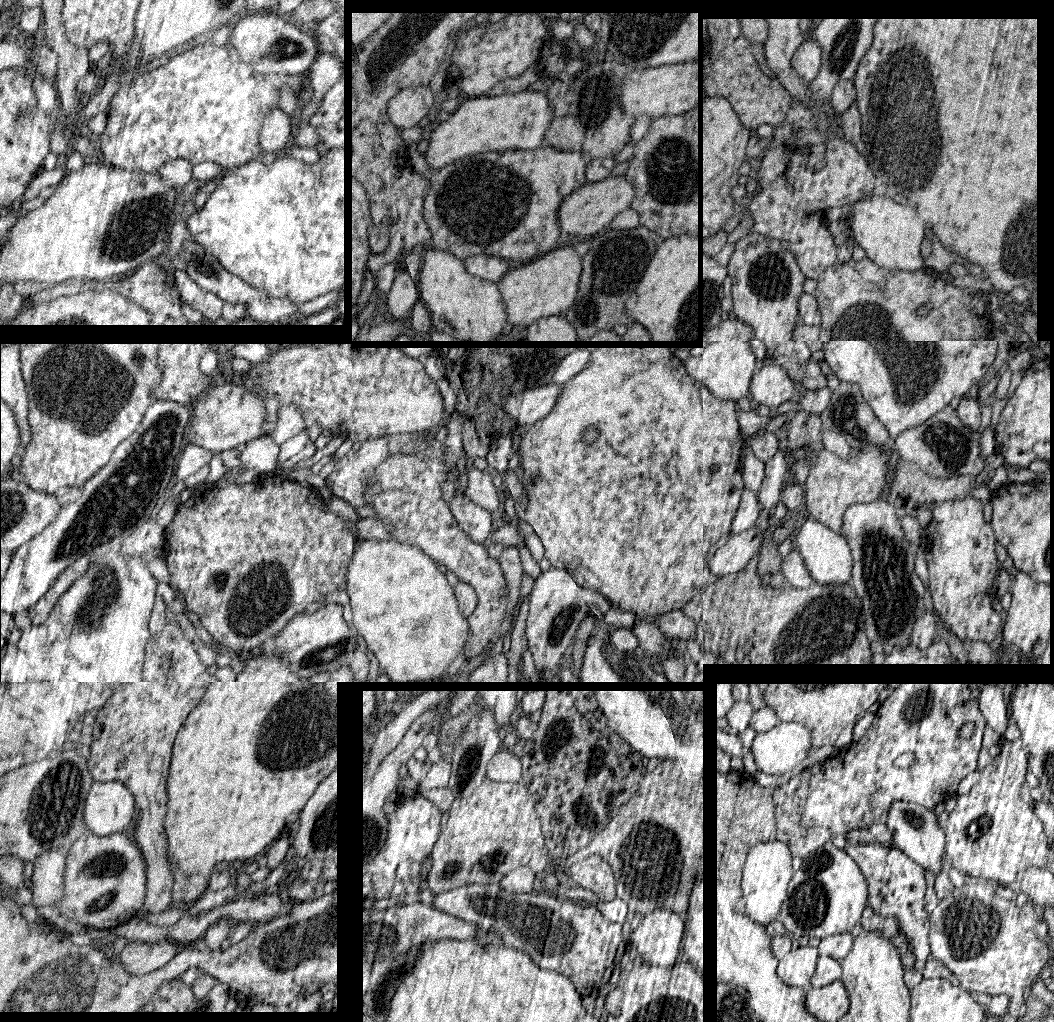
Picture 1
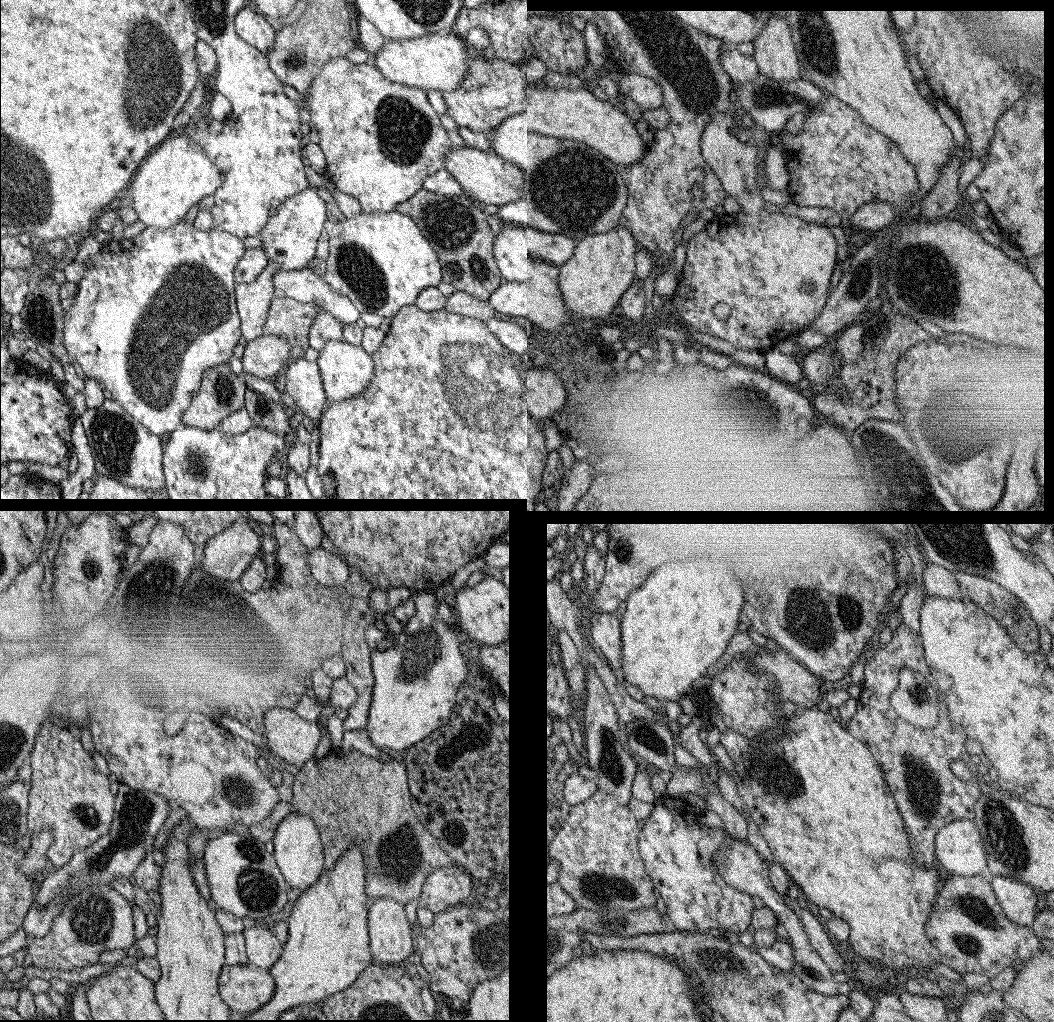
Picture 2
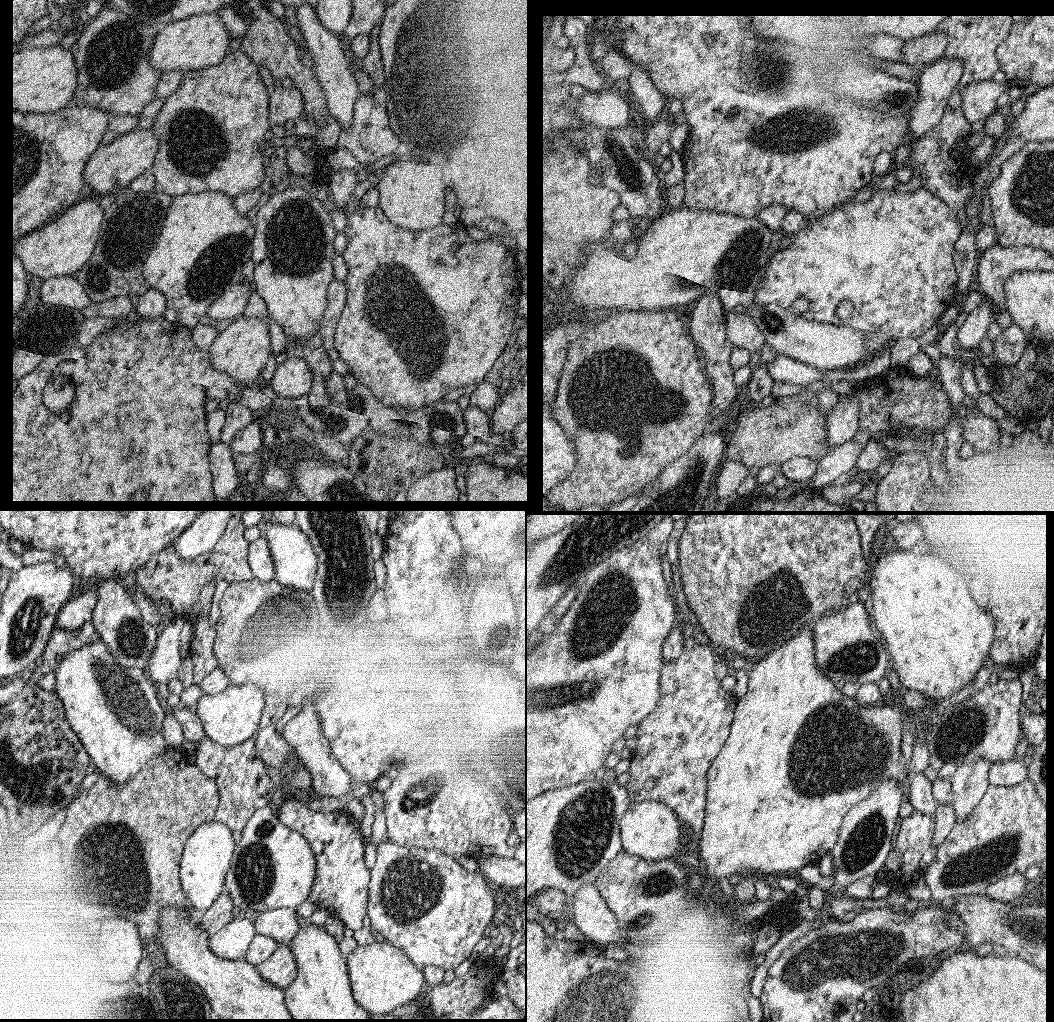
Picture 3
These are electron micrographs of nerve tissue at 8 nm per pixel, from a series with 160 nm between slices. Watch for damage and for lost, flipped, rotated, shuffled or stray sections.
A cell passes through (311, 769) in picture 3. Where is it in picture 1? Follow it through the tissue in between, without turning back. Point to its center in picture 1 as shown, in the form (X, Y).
(915, 832)

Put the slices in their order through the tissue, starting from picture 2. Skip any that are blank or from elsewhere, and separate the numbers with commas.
2, 1, 3

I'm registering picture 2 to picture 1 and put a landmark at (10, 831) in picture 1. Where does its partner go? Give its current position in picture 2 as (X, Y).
(1041, 869)

